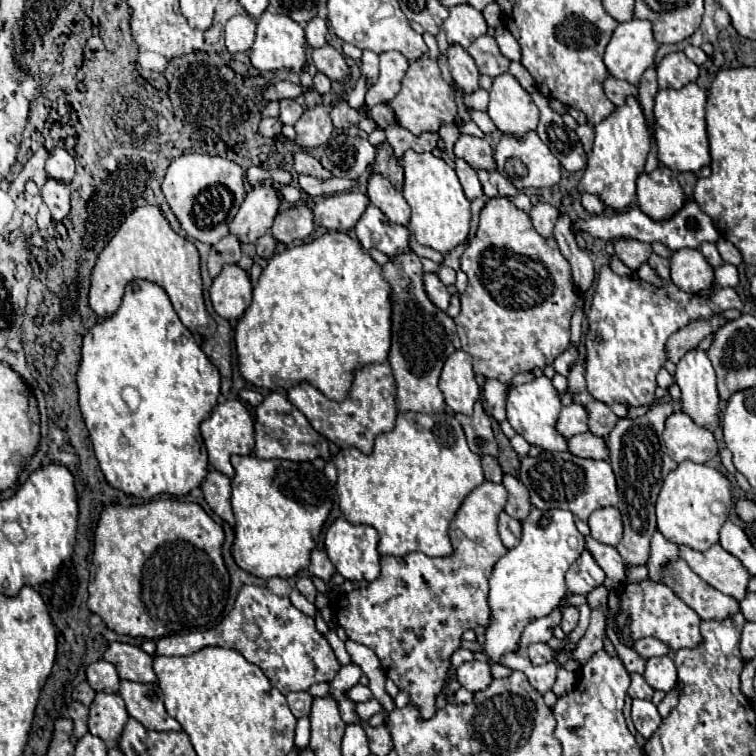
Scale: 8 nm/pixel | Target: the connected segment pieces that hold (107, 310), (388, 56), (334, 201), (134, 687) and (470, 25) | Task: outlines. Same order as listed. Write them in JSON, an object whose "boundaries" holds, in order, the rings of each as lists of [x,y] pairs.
{"boundaries":[[[[143,205],[135,209],[119,227],[115,237],[105,245],[95,261],[95,269],[91,273],[91,289],[89,289],[89,305],[99,317],[113,315],[125,291],[125,285],[133,279],[147,279],[165,289],[169,295],[173,309],[187,329],[201,337],[211,337],[217,329],[215,321],[207,313],[203,301],[203,283],[199,273],[199,251],[197,247],[175,233],[165,219],[165,215],[155,205]]],[[[385,51],[379,57],[381,57],[381,73],[377,83],[365,95],[367,105],[387,103],[389,99],[393,99],[409,67],[409,61],[399,51]]],[[[359,191],[337,193],[315,203],[313,221],[315,225],[331,231],[349,231],[357,225],[367,203],[369,197]]],[[[121,681],[119,695],[127,705],[127,713],[151,731],[179,731],[181,725],[167,715],[163,693],[157,683]]],[[[455,5],[449,9],[449,17],[443,23],[443,31],[447,33],[449,43],[457,43],[461,47],[469,47],[477,37],[487,33],[487,23],[483,13],[471,5]]]]}

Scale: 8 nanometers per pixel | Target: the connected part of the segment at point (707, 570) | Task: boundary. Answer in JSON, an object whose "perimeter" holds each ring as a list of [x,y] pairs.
{"perimeter":[[[723,547],[709,558],[695,564],[691,569],[711,587],[741,601],[747,595],[747,583],[751,575],[743,569],[741,561],[727,553]]]}

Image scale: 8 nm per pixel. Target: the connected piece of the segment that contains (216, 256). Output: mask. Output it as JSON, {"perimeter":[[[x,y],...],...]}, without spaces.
{"perimeter":[[[229,233],[227,237],[223,237],[219,243],[215,243],[211,247],[209,261],[207,261],[209,275],[217,277],[223,265],[239,263],[239,257],[241,257],[241,243],[239,243],[239,239],[233,233]]]}

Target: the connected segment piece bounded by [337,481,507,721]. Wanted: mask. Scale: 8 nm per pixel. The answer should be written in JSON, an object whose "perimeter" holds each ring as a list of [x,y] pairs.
{"perimeter":[[[481,483],[473,489],[449,525],[453,553],[431,559],[423,553],[403,557],[381,557],[381,575],[369,583],[367,591],[345,593],[339,599],[337,621],[347,637],[371,647],[381,667],[399,691],[409,695],[409,703],[419,709],[423,721],[437,711],[435,699],[445,687],[451,655],[461,645],[461,635],[477,625],[489,625],[487,579],[493,565],[507,553],[497,533],[497,515],[503,511],[507,491],[497,483]]]}

